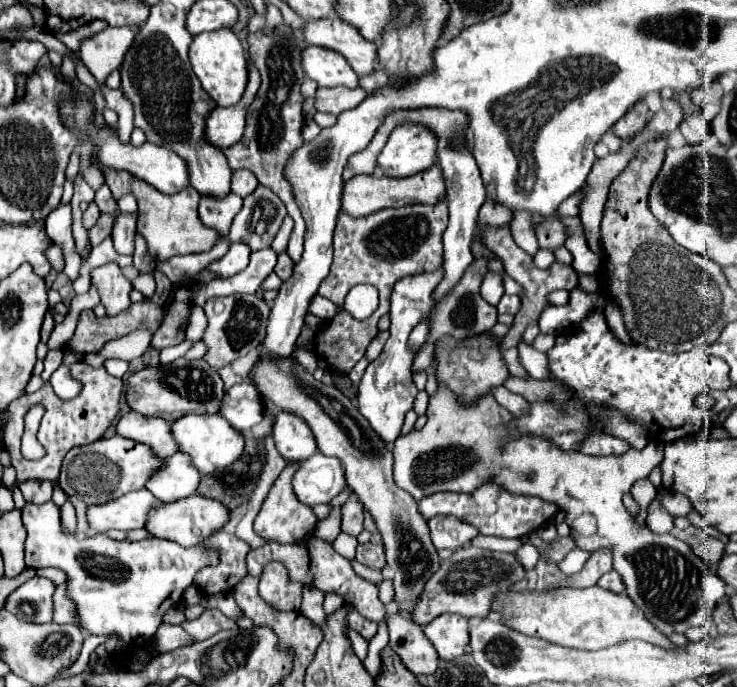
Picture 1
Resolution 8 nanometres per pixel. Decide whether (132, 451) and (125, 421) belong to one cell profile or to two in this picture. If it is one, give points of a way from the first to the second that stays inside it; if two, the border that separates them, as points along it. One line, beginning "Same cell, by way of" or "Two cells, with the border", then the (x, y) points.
Two cells, with the border (116, 435), (124, 438), (129, 438), (134, 442), (141, 442), (142, 444), (149, 446), (149, 449), (158, 458), (163, 459)

